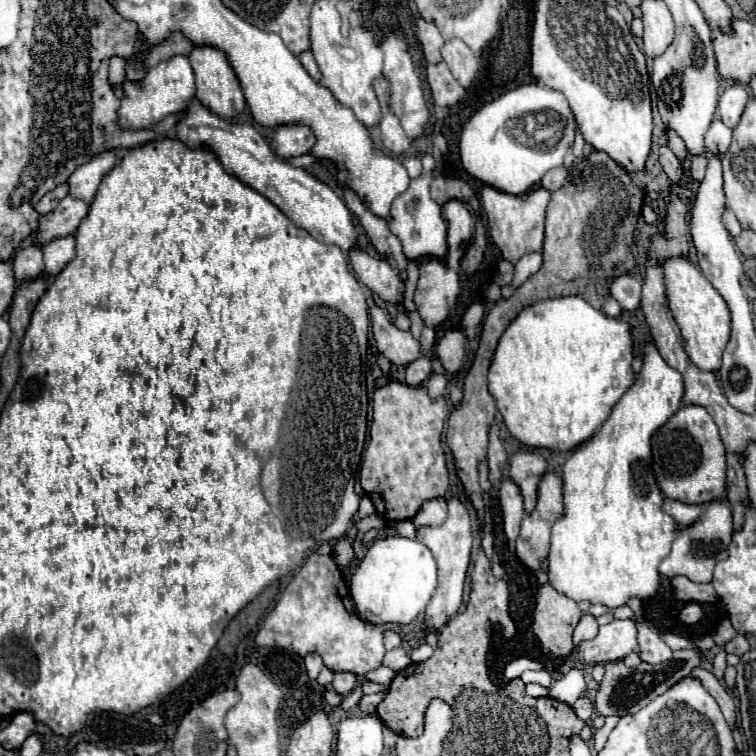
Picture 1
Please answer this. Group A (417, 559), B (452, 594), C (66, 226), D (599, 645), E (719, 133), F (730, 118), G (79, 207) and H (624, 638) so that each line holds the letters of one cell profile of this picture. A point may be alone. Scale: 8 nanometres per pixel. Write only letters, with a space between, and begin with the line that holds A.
A
B
C G
D H
E
F

